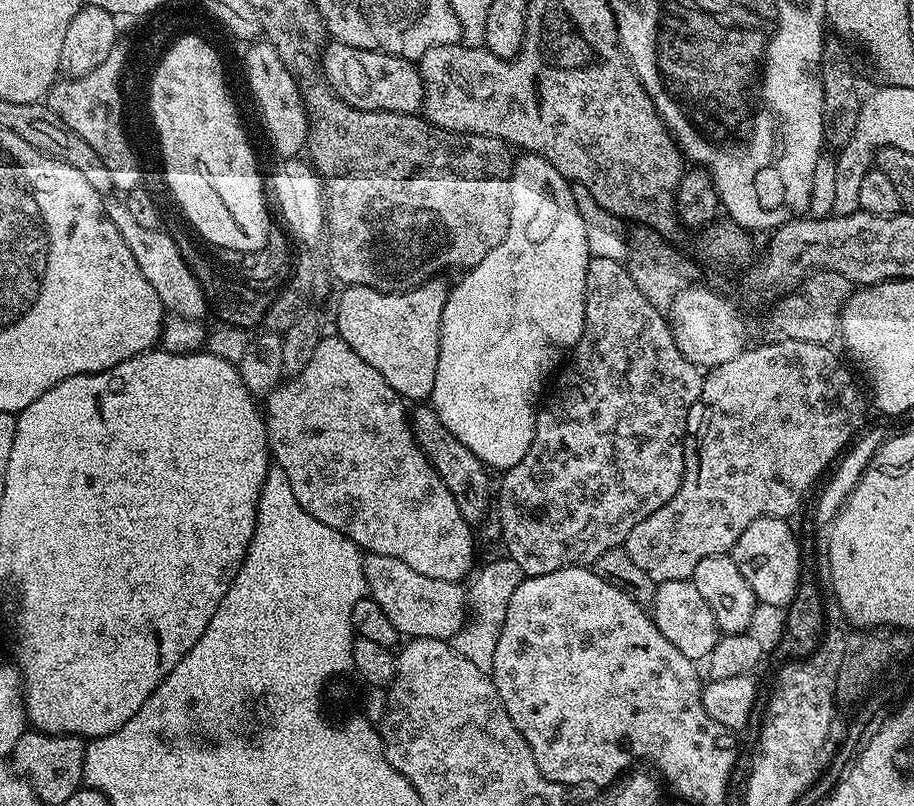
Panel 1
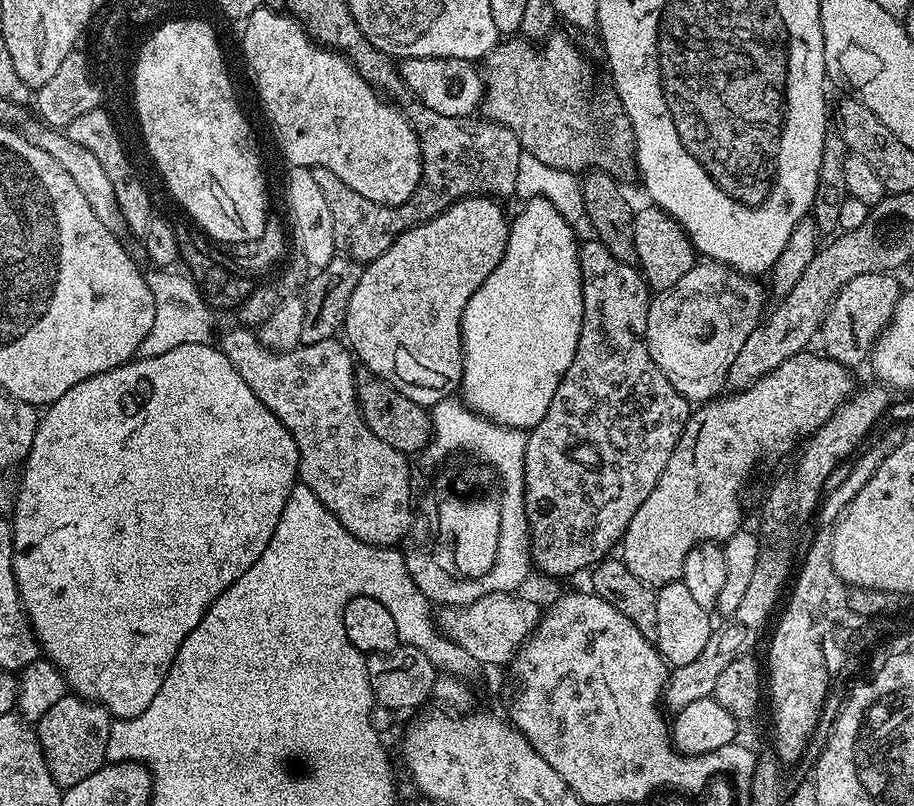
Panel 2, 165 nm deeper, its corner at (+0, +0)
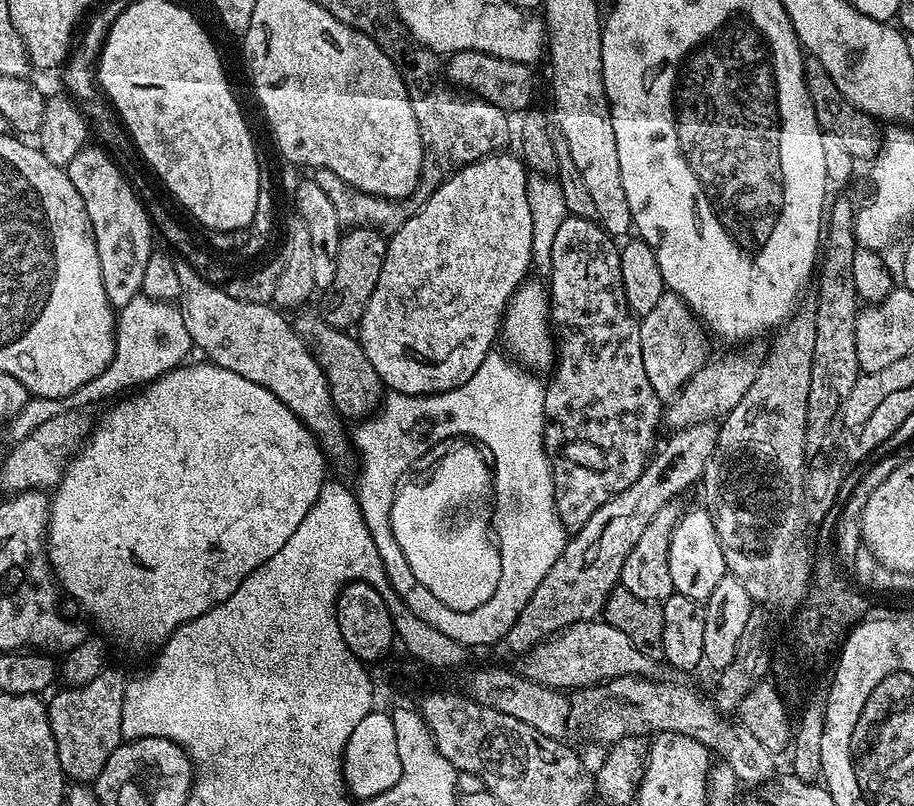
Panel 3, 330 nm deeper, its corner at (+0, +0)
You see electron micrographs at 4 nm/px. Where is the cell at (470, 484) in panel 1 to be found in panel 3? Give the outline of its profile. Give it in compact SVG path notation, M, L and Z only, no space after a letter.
M300 310L295 313L295 316L297 316L296 320L294 316L294 327L297 334L308 344L308 349L312 351L312 356L318 362L320 369L324 371L324 377L330 390L330 398L334 402L337 412L345 417L356 416L355 418L367 418L373 415L382 403L382 391L380 392L382 381L378 370L374 370L374 366L370 366L370 358L366 358L359 339L355 335L349 334L345 329L330 326L325 322L319 311L304 311L308 310Z

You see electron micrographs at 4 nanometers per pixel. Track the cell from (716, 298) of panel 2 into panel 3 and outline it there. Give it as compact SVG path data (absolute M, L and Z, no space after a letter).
M665 291L664 296L658 298L654 310L650 310L650 314L639 321L639 326L642 366L646 366L646 378L650 378L650 386L654 386L660 397L671 398L706 363L704 355L708 352L709 337L705 325L692 315L691 308L681 296Z

